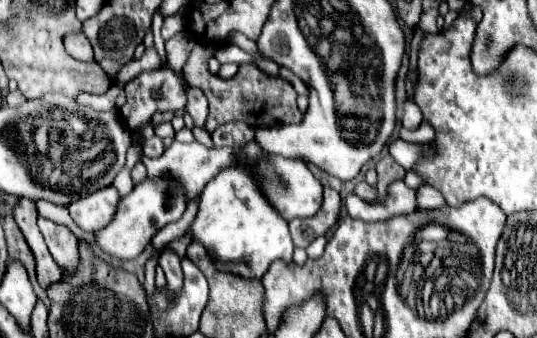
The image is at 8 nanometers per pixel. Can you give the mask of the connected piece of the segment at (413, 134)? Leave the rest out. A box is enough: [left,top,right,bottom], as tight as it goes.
[398,122,435,143]

